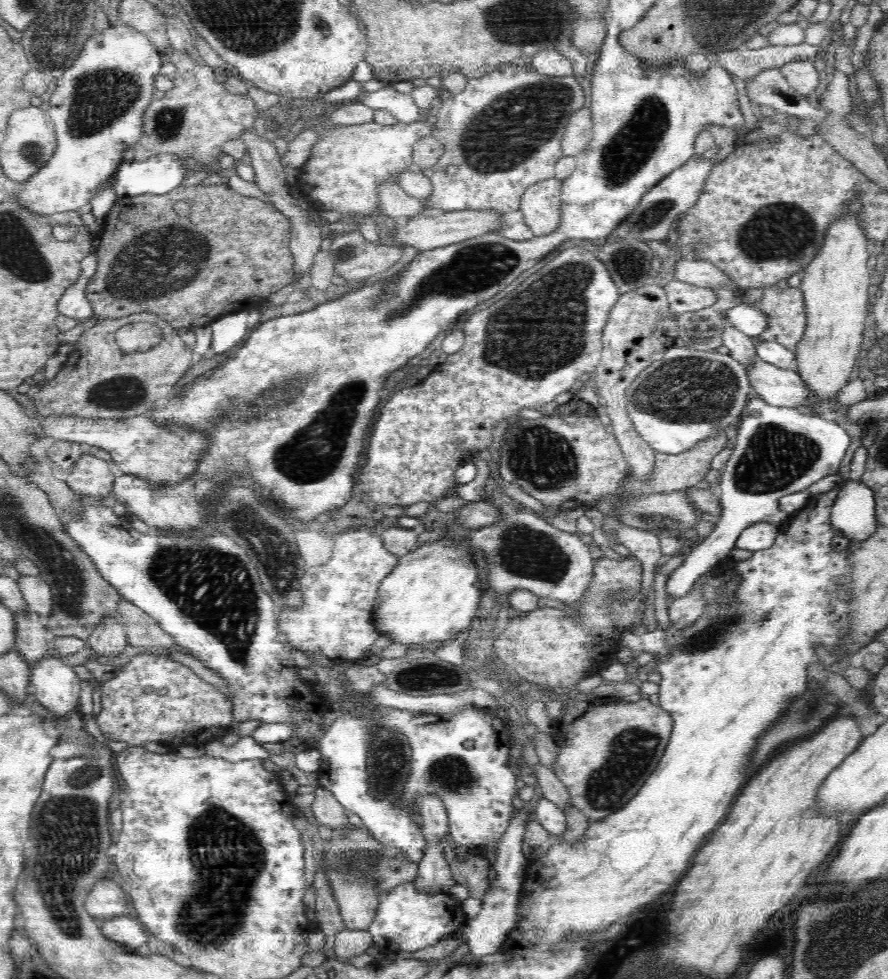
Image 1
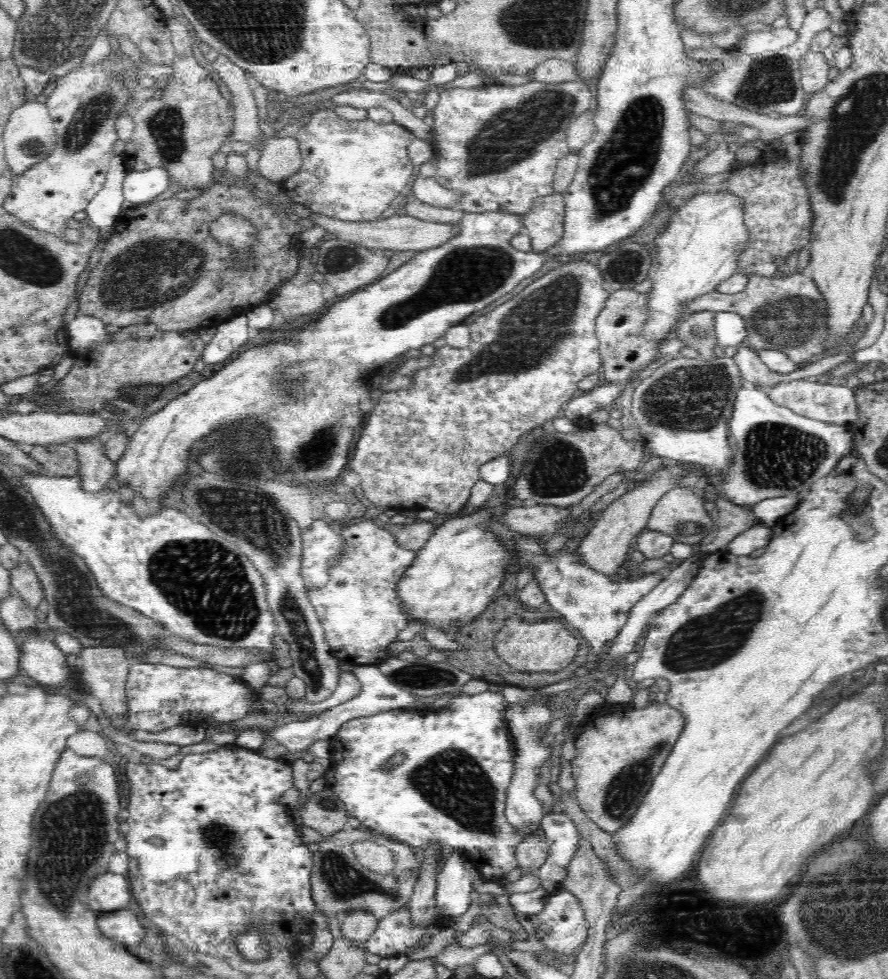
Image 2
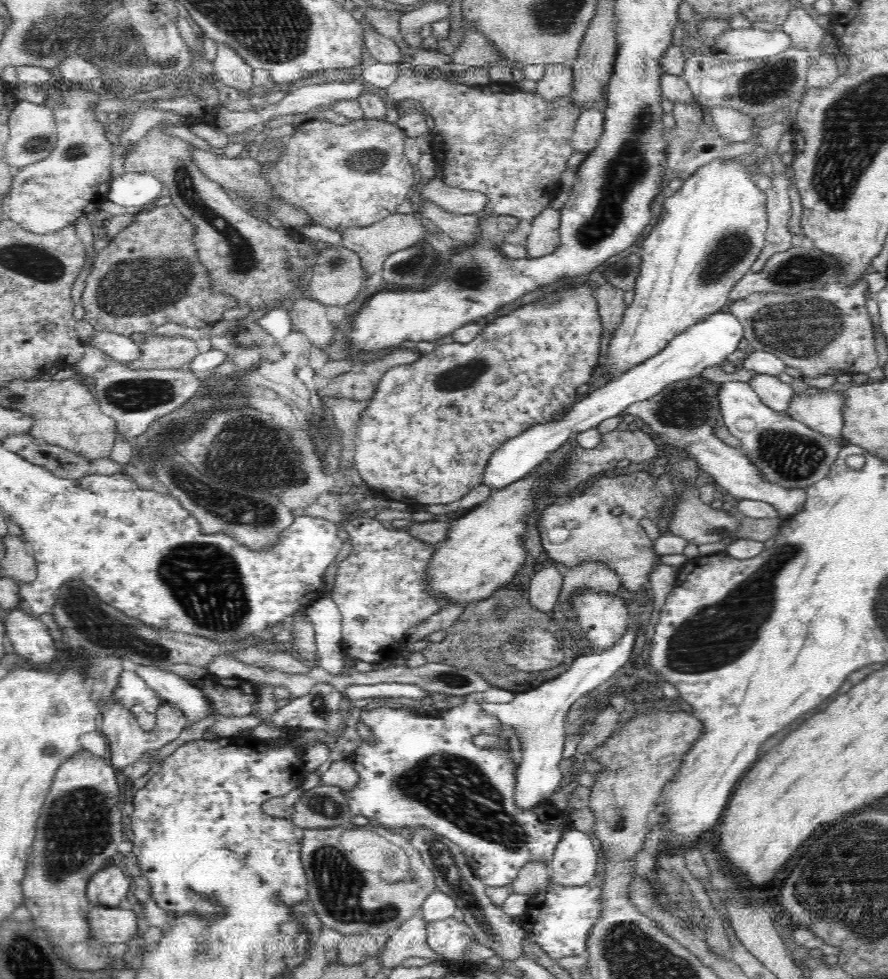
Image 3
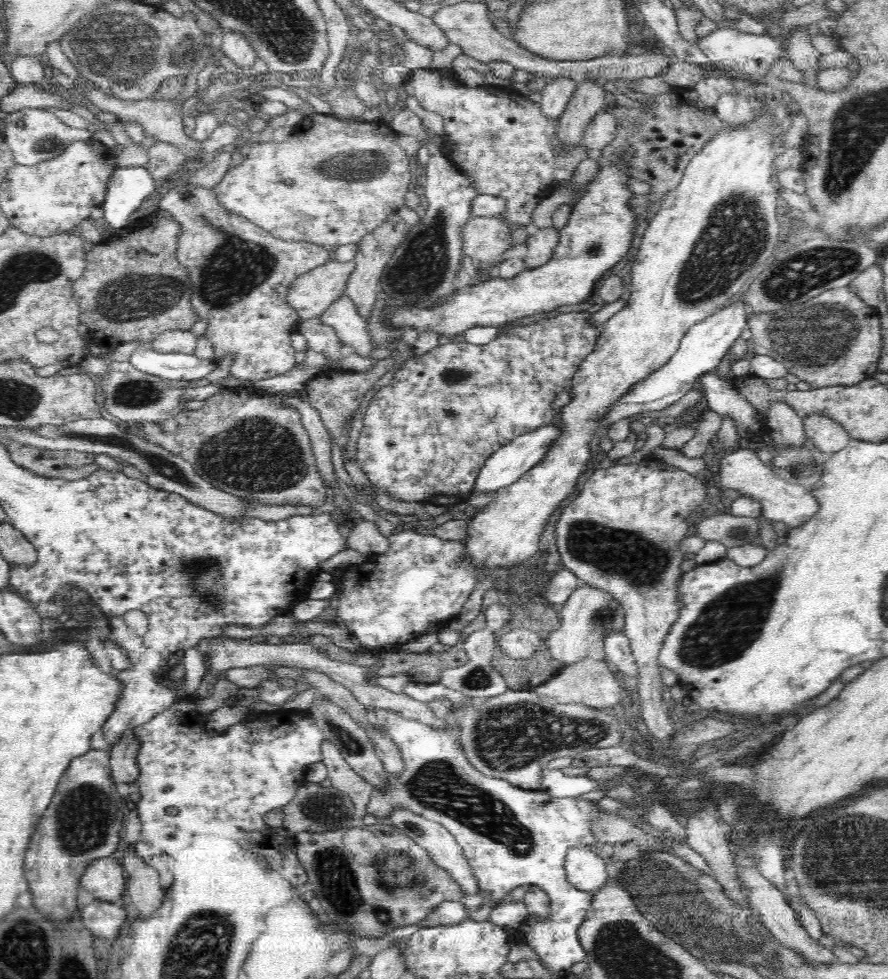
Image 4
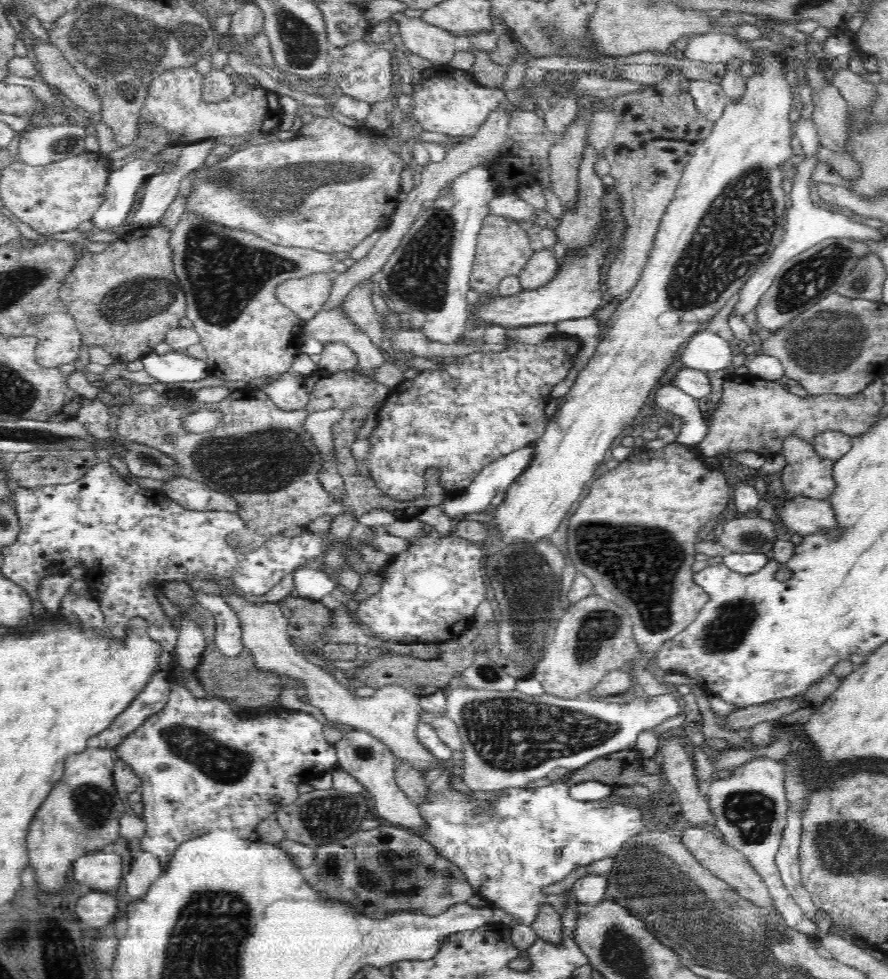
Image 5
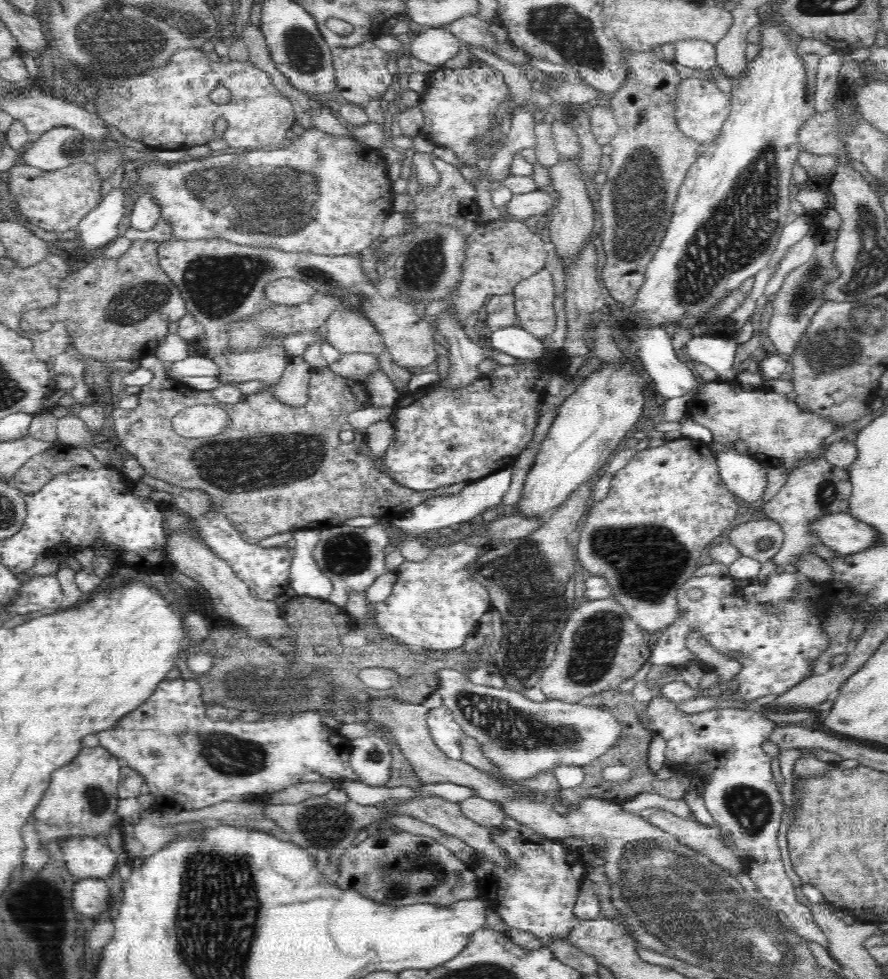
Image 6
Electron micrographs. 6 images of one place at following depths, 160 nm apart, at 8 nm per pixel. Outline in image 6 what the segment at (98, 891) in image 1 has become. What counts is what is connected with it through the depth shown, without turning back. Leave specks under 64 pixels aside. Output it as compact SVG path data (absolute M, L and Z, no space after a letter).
M70 837L59 846L63 861L76 879L104 879L114 875L116 853L98 837Z

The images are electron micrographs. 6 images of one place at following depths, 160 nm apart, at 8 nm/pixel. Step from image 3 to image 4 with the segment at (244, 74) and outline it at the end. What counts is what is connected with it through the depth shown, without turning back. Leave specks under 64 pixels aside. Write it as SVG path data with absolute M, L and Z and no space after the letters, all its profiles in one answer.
M234 30L223 31L220 47L221 54L228 56L240 68L240 73L244 73L248 77L251 76L251 68L254 60L258 58L258 53L256 53L254 45L244 35Z

